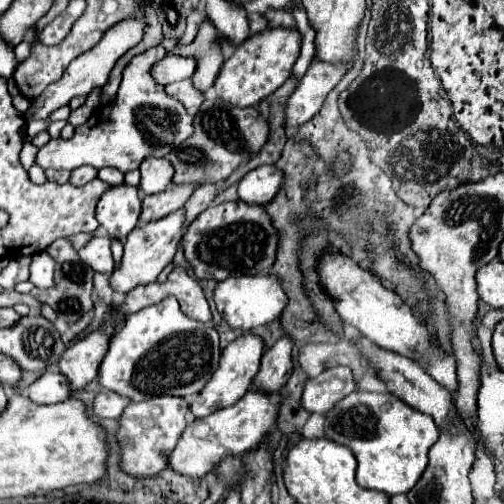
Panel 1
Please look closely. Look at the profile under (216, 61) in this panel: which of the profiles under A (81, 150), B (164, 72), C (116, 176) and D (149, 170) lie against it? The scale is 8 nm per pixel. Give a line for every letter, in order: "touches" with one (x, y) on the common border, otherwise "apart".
A: touches (162, 48)
B: touches (185, 56)
C: apart
D: apart

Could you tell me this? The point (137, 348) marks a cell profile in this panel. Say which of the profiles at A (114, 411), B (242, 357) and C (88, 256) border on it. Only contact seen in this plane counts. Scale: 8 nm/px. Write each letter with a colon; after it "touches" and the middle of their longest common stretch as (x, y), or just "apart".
A: touches (117, 394)
B: touches (213, 372)
C: apart

